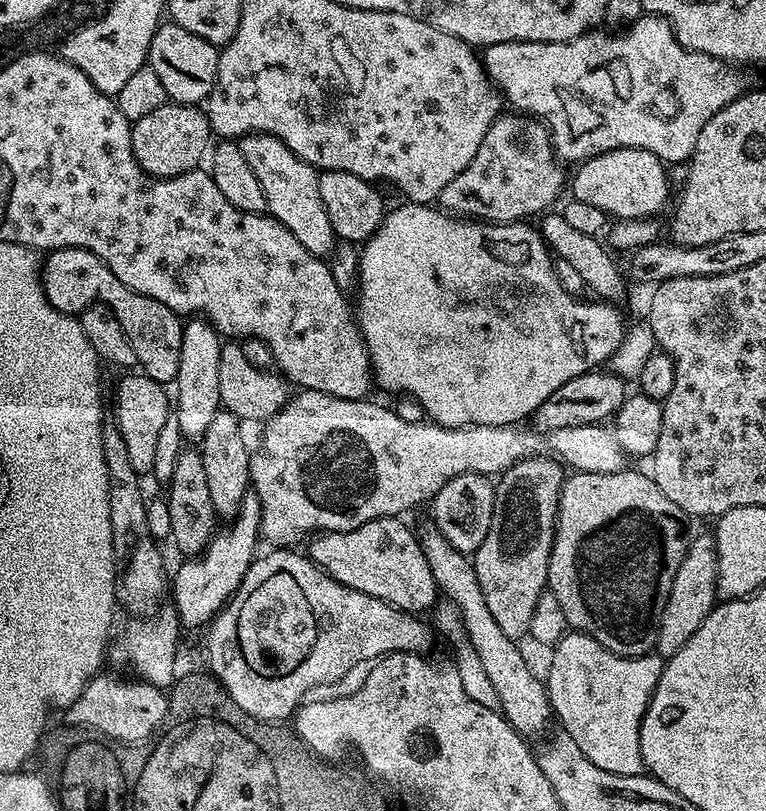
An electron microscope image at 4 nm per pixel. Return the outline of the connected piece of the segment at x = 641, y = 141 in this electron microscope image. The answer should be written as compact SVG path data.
M645 14L631 21L621 36L591 30L561 44L550 42L498 42L483 49L484 69L509 109L534 116L548 125L552 146L561 161L583 162L619 148L650 150L669 165L691 161L702 126L742 94L740 76L727 60L689 52L678 42L663 16Z

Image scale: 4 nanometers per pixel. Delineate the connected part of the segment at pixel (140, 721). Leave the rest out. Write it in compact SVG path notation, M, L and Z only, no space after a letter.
M97 674L82 690L80 697L67 708L72 720L91 721L96 727L124 739L139 739L154 724L164 721L168 712L168 697L163 687L156 687L140 678L133 679L133 684L127 684L124 680L104 675Z

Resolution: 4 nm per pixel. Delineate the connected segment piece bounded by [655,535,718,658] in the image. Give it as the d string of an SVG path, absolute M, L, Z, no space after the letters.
M711 535L700 536L696 541L687 545L682 566L678 566L678 574L674 574L674 586L670 586L670 598L666 602L666 610L662 610L662 622L658 626L658 642L655 651L667 658L678 654L686 642L706 622L706 618L712 613L712 609L718 603L716 591L716 541Z

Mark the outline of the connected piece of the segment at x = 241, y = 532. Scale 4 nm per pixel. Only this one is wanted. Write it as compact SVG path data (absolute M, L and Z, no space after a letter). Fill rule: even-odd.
M255 495L245 496L236 515L231 517L229 528L221 527L212 537L210 546L201 556L188 558L176 572L176 577L170 580L170 598L176 602L174 612L179 617L179 623L186 629L203 629L210 624L217 612L232 599L240 588L246 570L256 559L258 549L256 540L260 534L260 501Z

